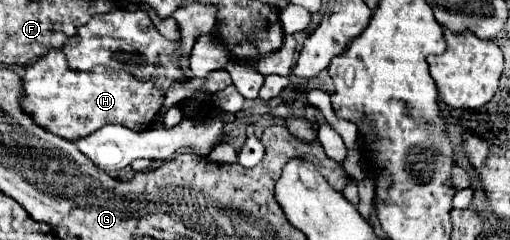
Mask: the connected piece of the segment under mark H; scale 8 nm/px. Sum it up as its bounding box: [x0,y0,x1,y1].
[22,49,164,139]

